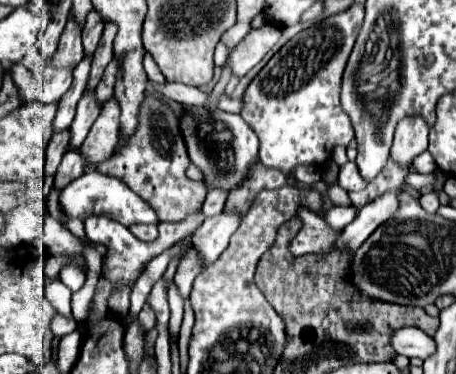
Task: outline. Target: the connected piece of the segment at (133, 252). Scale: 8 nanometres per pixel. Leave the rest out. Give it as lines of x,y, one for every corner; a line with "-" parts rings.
203,209
197,211
197,215
189,215
189,219
183,219
181,223
159,223
159,237
153,243
143,243
139,241
125,225
113,221
113,219
105,219
105,217
87,217
85,219
85,235
93,241
93,243
103,243
109,251
105,255
105,263
103,263
103,271
111,281
119,281
121,287
111,295
109,299
109,311
113,311
113,315
121,315
121,319
127,315
129,311
129,293
133,283
137,281
141,269
145,267
145,263
153,257
157,257
159,253
163,253
165,249
169,249
173,243
177,243
179,239
191,235
201,223
203,223
205,215

